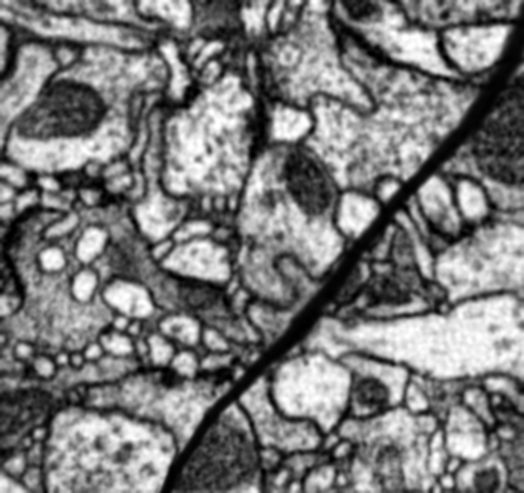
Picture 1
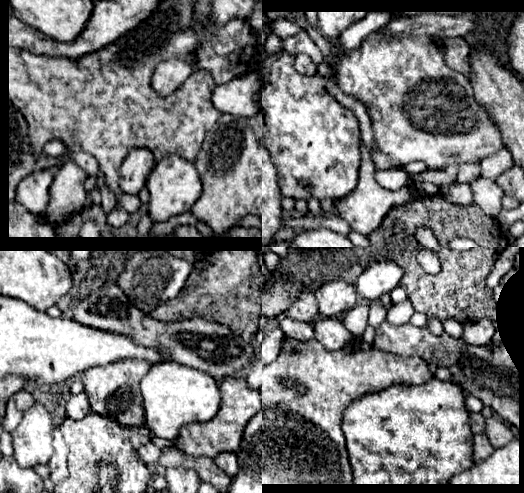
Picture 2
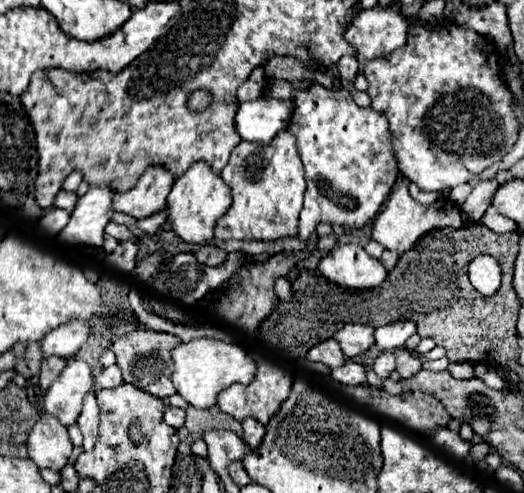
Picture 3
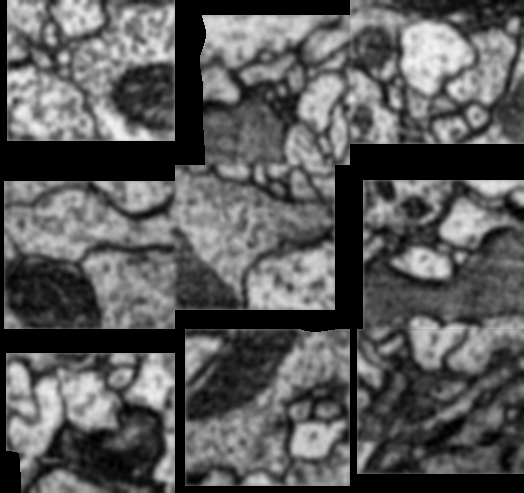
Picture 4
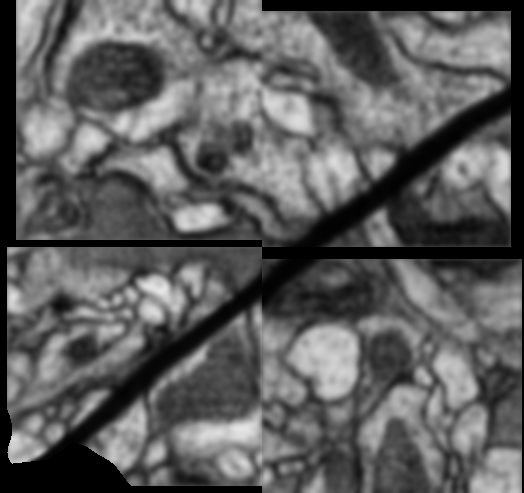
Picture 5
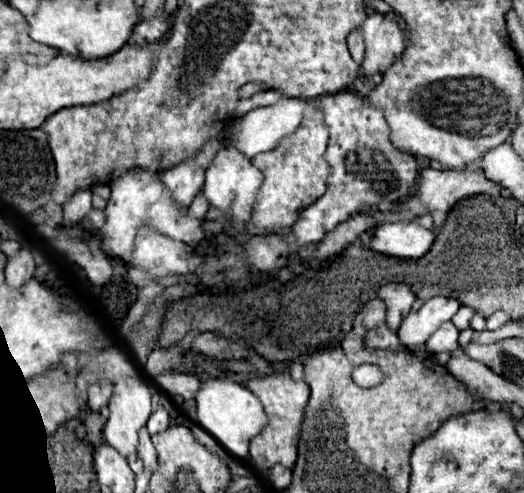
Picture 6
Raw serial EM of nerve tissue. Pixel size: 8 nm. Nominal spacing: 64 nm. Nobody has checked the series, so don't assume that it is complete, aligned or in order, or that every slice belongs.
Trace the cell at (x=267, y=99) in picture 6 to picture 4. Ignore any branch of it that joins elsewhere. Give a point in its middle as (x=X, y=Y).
(x=324, y=410)

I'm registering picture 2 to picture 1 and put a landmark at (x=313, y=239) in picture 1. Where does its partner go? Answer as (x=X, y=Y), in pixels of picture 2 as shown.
(x=220, y=211)

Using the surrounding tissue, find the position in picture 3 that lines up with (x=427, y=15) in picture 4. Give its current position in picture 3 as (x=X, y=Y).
(x=197, y=332)

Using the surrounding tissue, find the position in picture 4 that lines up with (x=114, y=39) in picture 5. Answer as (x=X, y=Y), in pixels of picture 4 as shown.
(x=155, y=62)

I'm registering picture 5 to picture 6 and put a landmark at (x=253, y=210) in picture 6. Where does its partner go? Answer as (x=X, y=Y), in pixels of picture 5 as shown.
(x=313, y=194)

